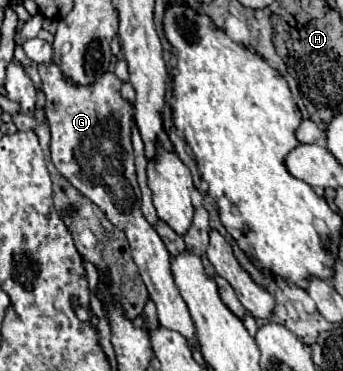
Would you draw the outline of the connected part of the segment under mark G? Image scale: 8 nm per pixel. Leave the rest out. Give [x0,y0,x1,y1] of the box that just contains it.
[38,62,196,348]

